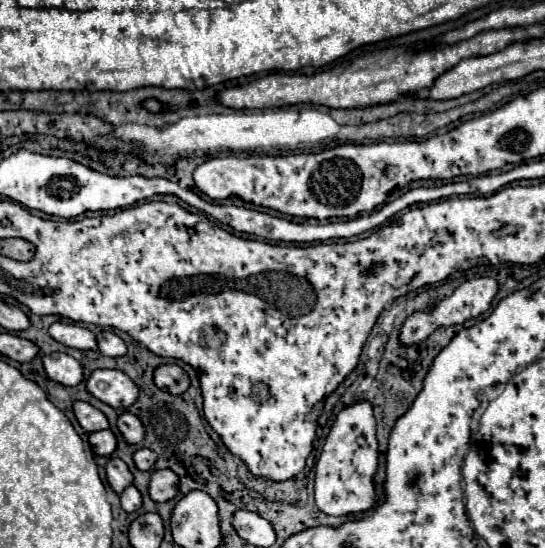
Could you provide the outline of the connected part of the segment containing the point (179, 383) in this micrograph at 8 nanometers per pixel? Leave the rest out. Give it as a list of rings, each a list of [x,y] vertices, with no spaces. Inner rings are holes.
[[[164,364],[164,366],[156,368],[154,382],[158,388],[168,390],[170,394],[184,394],[190,386],[188,374],[178,364]]]

